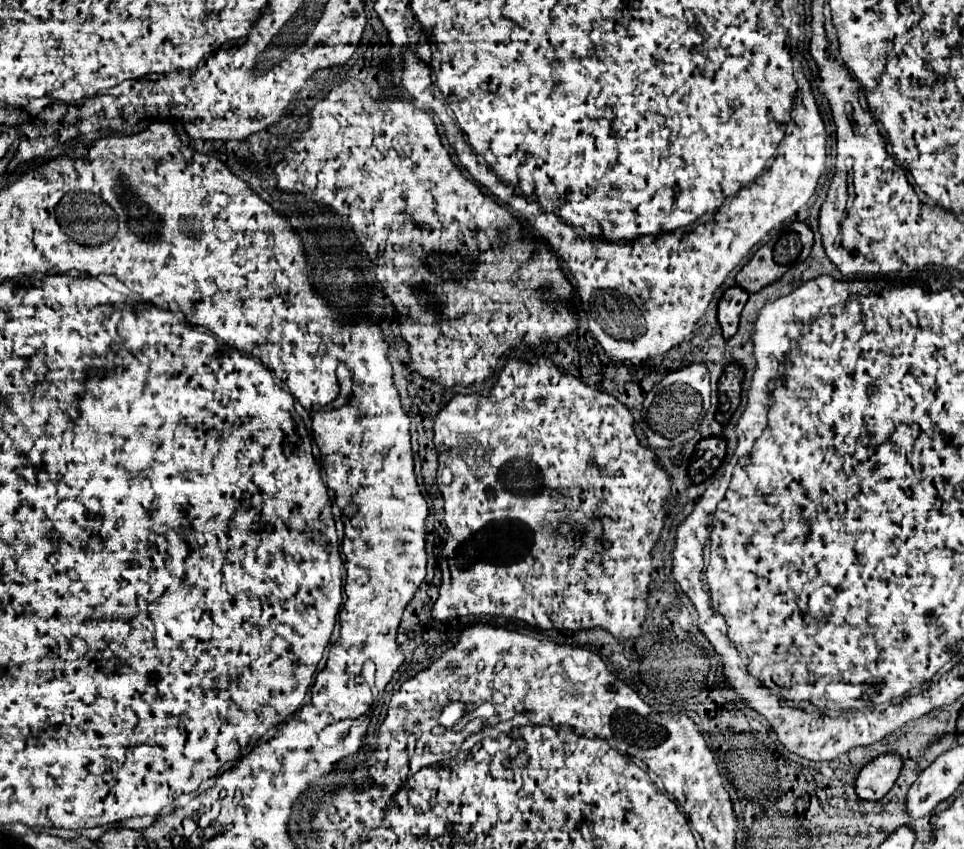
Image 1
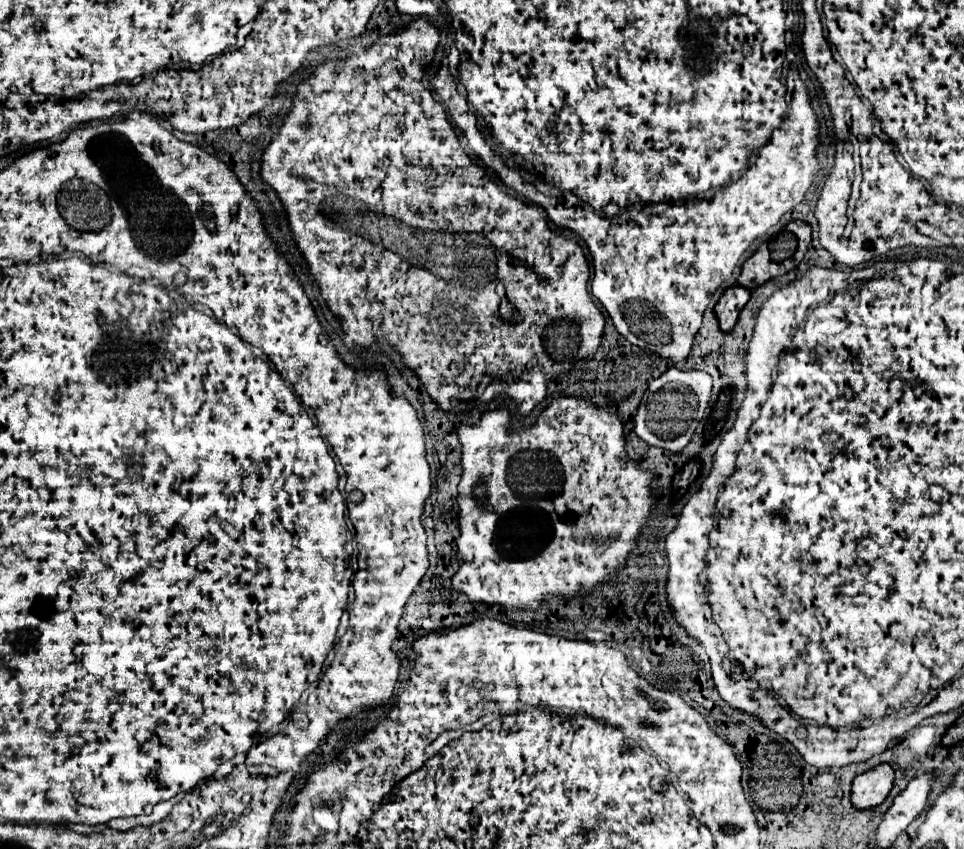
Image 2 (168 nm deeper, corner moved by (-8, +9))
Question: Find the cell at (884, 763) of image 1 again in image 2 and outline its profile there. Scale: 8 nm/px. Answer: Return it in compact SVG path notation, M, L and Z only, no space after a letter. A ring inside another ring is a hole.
M880 764L860 776L852 782L852 794L850 802L856 810L870 810L882 804L892 790L894 782L894 770L888 764Z

